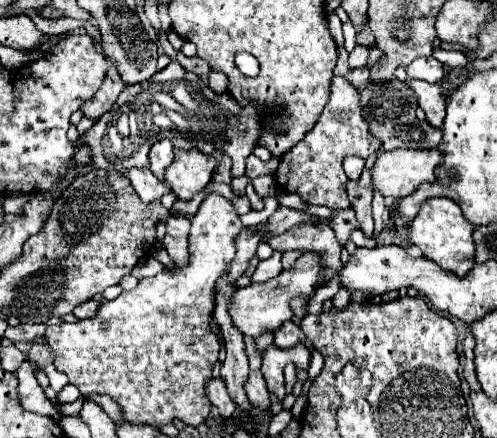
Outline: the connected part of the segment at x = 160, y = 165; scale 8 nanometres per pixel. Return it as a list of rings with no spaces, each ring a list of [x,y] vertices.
[[[162,139],[162,141],[154,143],[148,157],[150,157],[150,169],[152,169],[152,173],[164,183],[164,171],[174,161],[174,151],[172,151],[170,139]]]

